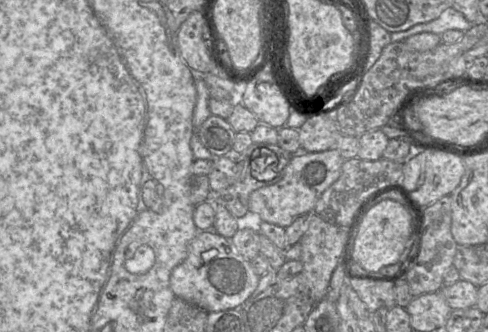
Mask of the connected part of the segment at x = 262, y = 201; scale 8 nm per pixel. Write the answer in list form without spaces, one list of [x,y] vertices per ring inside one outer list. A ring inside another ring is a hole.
[[[335,148],[294,154],[278,182],[256,189],[250,194],[249,211],[257,213],[262,221],[281,227],[290,226],[301,215],[314,213],[314,207],[323,192],[340,177],[344,161]]]

